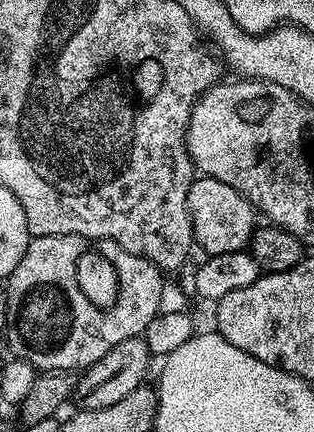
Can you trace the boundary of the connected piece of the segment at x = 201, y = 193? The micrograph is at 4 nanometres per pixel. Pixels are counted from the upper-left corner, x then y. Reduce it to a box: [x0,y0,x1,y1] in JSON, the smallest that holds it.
[189,176,258,255]

